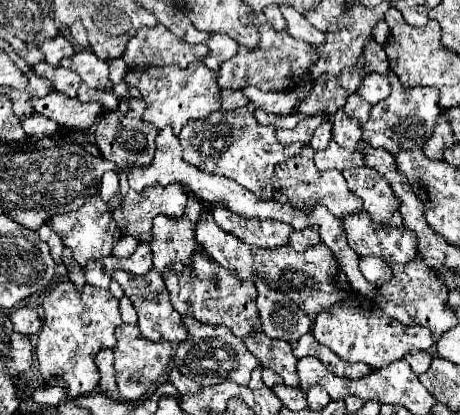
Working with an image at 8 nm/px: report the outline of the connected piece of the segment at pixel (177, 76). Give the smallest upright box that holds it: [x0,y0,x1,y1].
[124,60,220,134]

